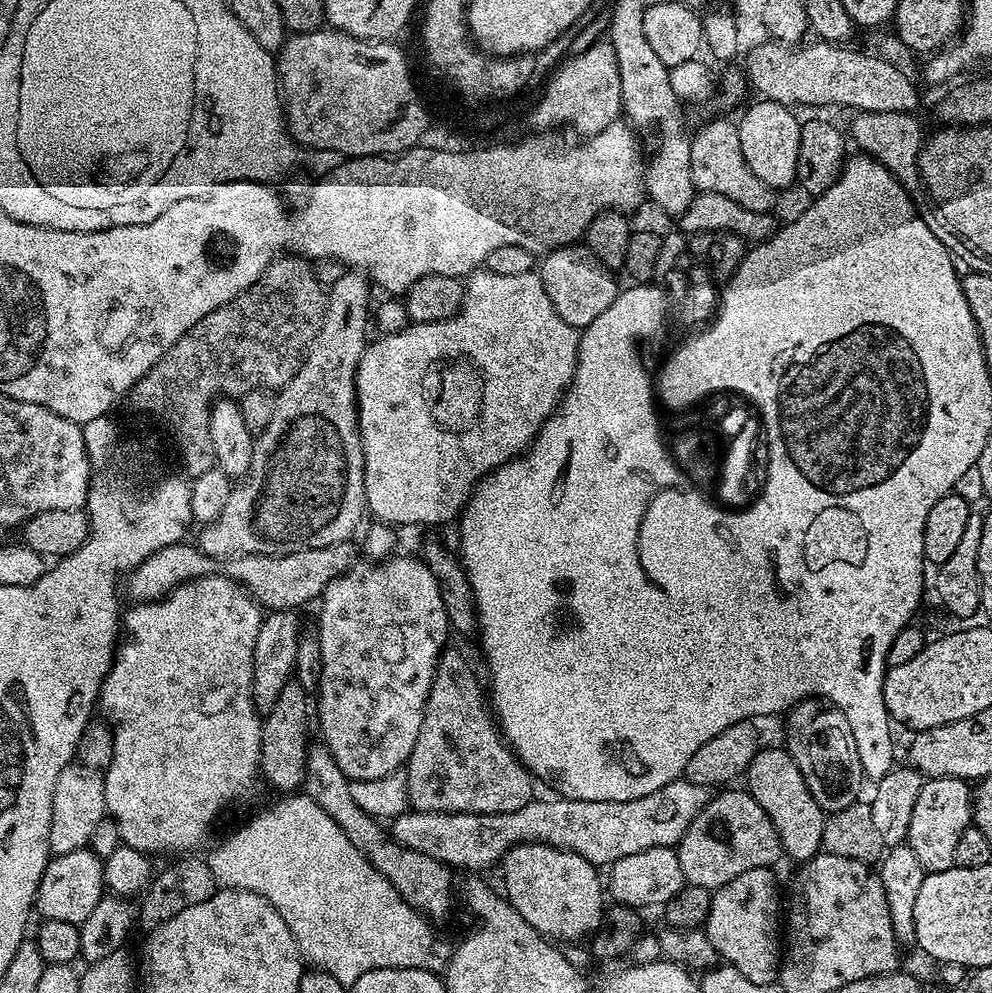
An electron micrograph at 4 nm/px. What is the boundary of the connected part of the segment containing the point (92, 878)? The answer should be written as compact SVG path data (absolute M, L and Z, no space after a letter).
M87 847L72 852L62 852L49 859L46 870L36 891L35 911L41 912L44 920L68 921L74 925L83 924L105 895L105 861Z

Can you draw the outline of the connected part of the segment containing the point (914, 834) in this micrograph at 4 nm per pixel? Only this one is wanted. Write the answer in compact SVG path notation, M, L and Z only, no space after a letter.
M937 776L925 779L918 794L918 802L910 814L906 846L914 854L925 873L941 872L954 865L954 849L962 830L973 823L970 788L955 776Z

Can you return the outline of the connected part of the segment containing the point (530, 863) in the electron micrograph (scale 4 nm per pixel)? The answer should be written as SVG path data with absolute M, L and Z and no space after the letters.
M521 844L518 847L510 849L505 853L502 859L502 867L504 866L504 889L503 895L506 897L509 904L514 906L514 910L518 910L518 914L522 914L522 918L526 918L526 922L530 926L534 926L534 930L538 930L540 935L553 941L561 942L560 940L580 940L583 936L591 937L600 931L606 920L606 907L604 908L604 900L606 901L606 892L602 887L602 876L595 864L587 861L586 858L580 857L576 853L567 852L566 849L552 848L546 844Z

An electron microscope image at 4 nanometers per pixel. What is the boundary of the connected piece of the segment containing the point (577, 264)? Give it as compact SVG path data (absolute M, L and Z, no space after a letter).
M583 243L567 244L565 248L555 248L539 261L538 275L542 286L546 286L546 294L550 294L550 302L554 302L554 310L558 310L558 318L577 330L583 330L598 318L598 314L606 311L606 306L614 302L618 291L618 280L613 269L608 268Z

